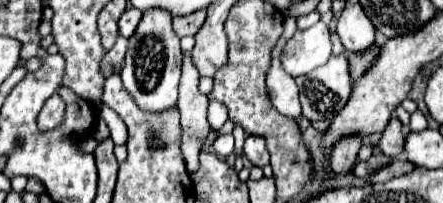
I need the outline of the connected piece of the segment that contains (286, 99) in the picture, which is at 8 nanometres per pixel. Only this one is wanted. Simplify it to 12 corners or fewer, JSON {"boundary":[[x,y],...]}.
{"boundary":[[286,18],[272,48],[266,86],[272,106],[298,120],[298,86],[280,66],[280,50],[294,32],[296,18]]}

